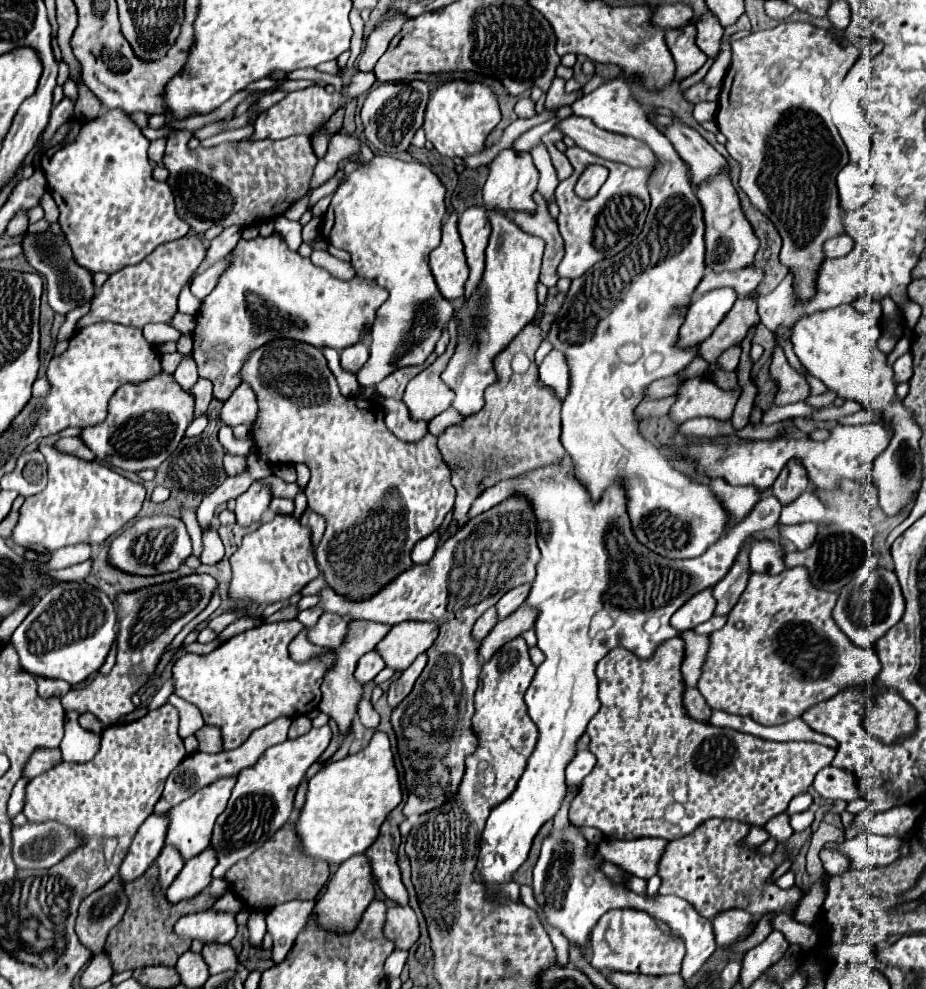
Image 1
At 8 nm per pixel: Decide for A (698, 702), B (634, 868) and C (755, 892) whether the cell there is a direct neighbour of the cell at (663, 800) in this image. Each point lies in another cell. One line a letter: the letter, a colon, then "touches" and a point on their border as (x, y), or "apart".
A: touches (688, 711)
B: touches (637, 838)
C: touches (710, 819)

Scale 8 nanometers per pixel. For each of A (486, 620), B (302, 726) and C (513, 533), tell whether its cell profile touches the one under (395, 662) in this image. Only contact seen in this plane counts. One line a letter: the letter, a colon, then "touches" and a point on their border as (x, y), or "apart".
A: apart
B: apart
C: touches (425, 621)

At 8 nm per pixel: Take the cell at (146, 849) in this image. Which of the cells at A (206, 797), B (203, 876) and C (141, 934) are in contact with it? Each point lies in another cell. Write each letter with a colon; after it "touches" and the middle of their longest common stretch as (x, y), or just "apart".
A: touches (166, 828)
B: apart
C: touches (140, 875)

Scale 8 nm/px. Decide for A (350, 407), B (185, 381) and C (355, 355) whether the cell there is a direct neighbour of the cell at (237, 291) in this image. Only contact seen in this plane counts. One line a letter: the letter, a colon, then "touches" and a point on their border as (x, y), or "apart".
A: touches (269, 342)
B: touches (197, 367)
C: touches (349, 345)

